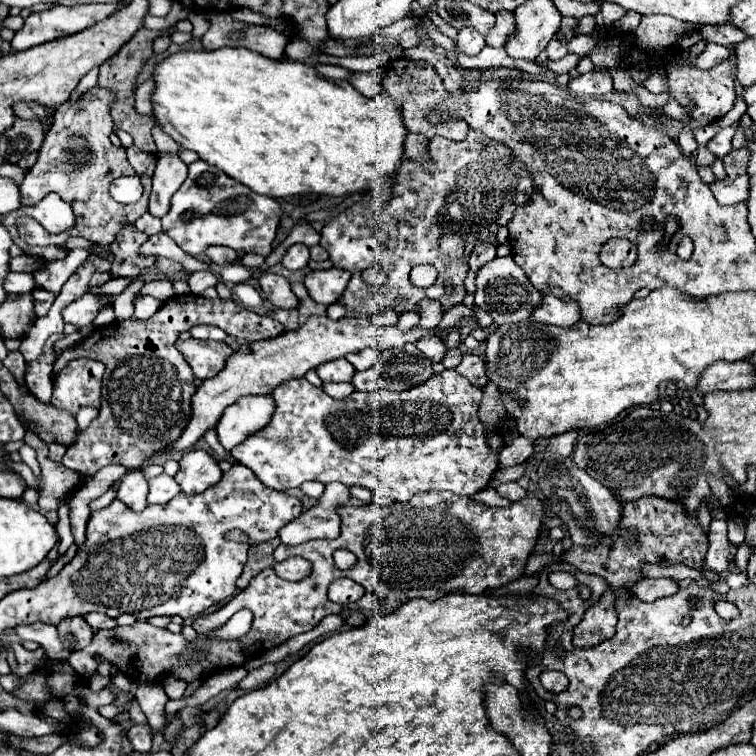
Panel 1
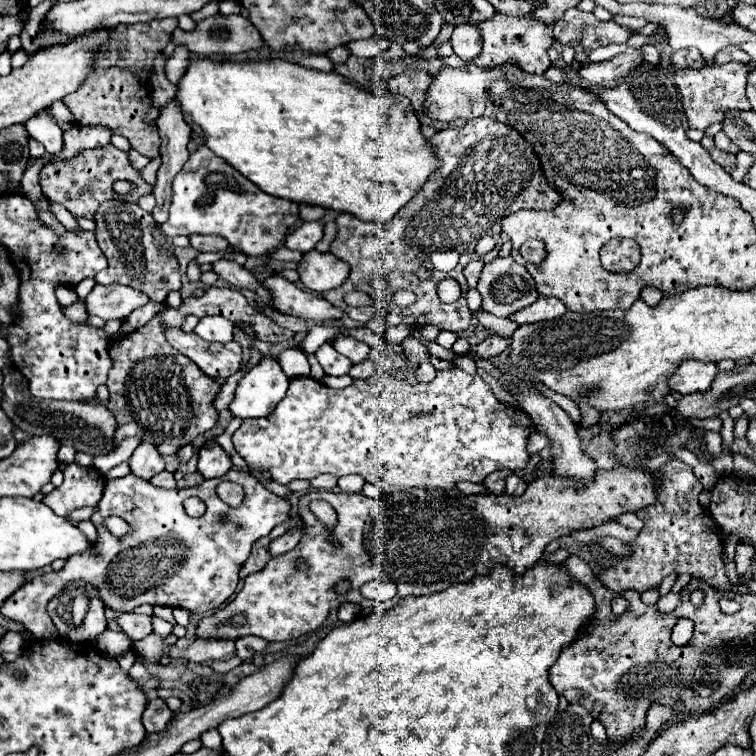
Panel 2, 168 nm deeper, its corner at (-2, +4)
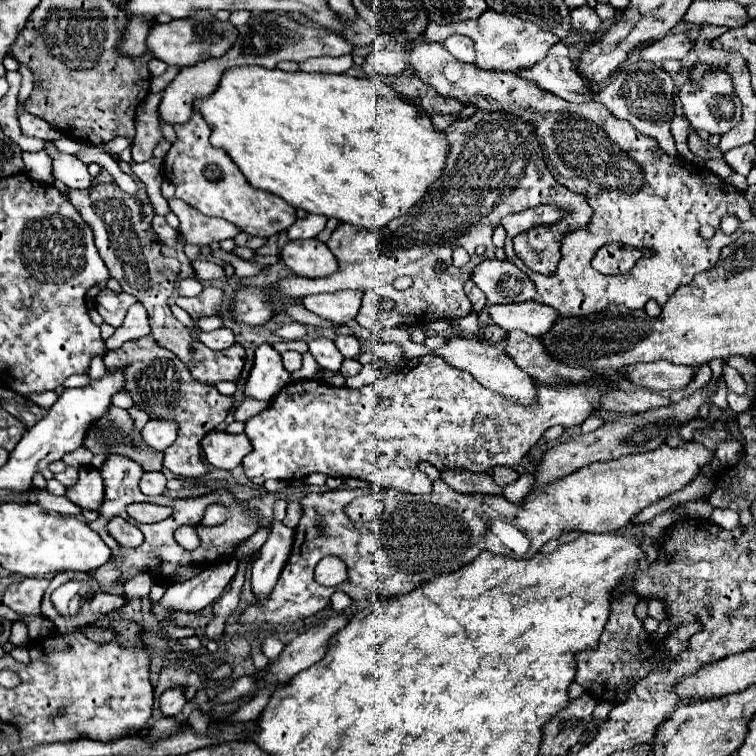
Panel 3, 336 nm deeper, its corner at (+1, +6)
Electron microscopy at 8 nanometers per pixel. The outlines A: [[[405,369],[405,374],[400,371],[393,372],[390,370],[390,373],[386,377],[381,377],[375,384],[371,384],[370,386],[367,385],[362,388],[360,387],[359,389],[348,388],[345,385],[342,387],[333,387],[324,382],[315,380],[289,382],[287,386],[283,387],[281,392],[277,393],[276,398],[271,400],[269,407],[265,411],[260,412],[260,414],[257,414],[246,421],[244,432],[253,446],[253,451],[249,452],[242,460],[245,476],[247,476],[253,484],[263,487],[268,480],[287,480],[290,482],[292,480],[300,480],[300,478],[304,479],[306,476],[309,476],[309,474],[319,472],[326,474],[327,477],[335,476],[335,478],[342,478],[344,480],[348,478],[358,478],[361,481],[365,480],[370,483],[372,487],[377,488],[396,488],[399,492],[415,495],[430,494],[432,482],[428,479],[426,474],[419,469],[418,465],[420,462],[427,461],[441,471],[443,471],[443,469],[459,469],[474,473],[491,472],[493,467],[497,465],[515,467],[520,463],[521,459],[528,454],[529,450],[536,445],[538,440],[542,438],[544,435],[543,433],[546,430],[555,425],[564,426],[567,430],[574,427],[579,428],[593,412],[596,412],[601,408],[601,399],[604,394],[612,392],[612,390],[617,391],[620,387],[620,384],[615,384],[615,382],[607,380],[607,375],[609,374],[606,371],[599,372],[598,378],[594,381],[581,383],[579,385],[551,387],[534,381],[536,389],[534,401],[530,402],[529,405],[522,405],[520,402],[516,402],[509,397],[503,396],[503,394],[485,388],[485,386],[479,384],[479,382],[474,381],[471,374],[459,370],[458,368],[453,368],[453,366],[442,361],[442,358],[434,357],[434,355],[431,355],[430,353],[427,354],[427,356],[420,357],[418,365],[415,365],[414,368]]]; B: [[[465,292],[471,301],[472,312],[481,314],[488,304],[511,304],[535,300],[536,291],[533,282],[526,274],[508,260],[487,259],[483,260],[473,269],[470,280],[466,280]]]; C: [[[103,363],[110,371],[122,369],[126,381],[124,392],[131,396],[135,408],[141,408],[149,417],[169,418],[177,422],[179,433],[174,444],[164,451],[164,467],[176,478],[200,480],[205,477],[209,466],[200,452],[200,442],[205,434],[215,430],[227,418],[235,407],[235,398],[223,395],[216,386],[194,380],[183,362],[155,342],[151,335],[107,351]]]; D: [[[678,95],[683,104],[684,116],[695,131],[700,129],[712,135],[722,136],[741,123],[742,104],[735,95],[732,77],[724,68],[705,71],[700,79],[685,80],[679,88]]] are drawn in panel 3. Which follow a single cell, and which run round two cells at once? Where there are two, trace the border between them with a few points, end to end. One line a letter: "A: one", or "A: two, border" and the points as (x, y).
A: one
B: two, border (471, 278), (482, 291), (488, 303)
C: one
D: one

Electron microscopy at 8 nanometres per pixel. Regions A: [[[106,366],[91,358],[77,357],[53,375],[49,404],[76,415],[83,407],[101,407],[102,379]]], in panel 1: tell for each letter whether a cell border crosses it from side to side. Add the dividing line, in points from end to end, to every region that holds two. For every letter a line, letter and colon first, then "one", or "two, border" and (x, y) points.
A: one

